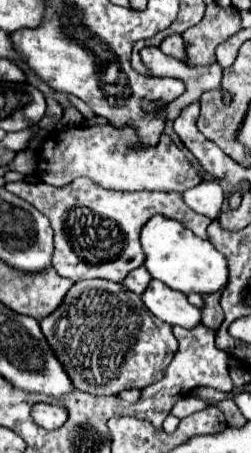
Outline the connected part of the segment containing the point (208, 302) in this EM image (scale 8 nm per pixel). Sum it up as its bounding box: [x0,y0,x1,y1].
[201,289,225,329]

